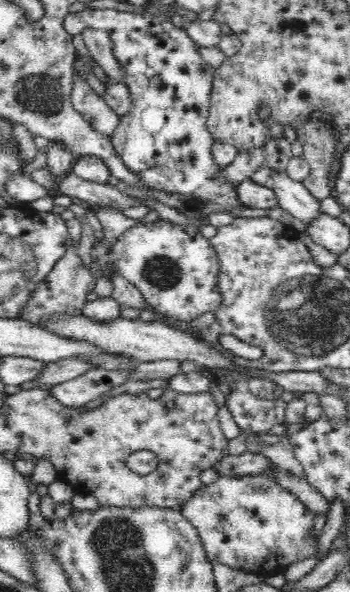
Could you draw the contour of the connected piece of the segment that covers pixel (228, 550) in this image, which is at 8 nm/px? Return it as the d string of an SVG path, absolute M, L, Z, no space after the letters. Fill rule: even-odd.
M260 473L227 476L209 486L203 485L199 492L186 502L180 510L183 516L197 529L206 555L212 564L225 564L258 576L268 576L285 571L298 560L312 558L317 553L317 542L309 539L309 531L314 526L313 514L296 497L278 483L275 476Z

